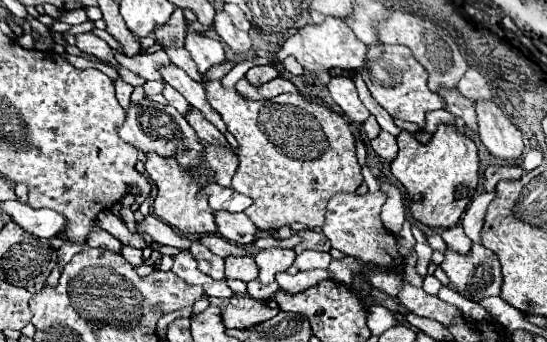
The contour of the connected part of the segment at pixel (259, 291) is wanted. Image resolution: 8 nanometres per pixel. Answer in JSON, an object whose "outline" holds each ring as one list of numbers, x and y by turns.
{"outline":[[258,280,248,282,248,294,250,294,254,300,266,302,266,300,274,298,274,294,276,294,276,292,278,292,278,284,276,284,276,282,272,282,272,284,268,284,268,286,260,284]]}

